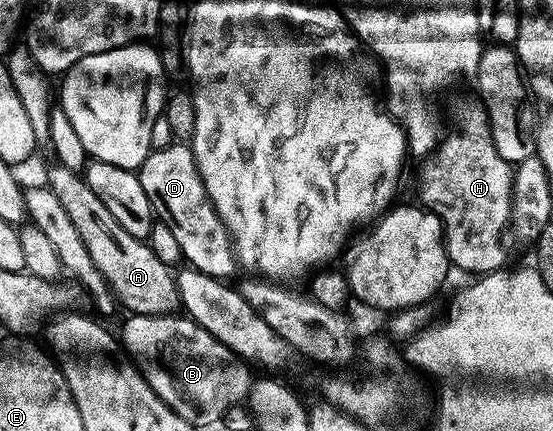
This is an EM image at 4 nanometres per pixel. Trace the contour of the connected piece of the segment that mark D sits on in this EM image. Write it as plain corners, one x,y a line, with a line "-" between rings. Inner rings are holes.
172,144
160,150
152,150
151,155
139,165
137,173
156,217
168,226
180,244
182,257
191,261
188,263
194,269
208,274
210,278
230,279
230,274
235,270
236,247
231,231
209,200
209,192
201,180
201,172
190,145

